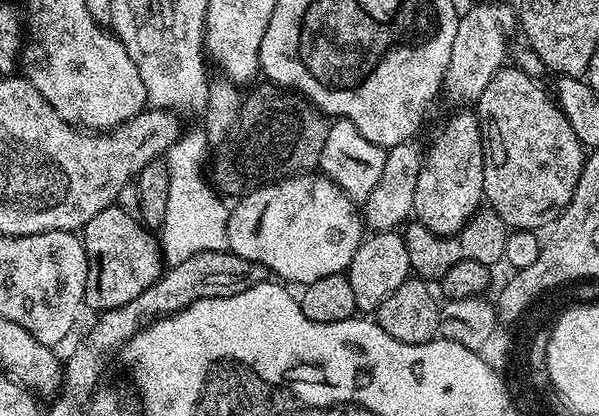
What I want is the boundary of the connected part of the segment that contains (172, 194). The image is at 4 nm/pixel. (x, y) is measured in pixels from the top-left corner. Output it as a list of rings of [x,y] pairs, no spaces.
[[[195,127],[191,130],[188,128],[165,154],[165,160],[169,167],[169,203],[165,210],[165,223],[162,229],[158,230],[157,236],[163,251],[163,260],[168,266],[185,263],[185,259],[189,259],[192,255],[197,255],[201,251],[227,249],[229,205],[213,188],[212,182],[205,172],[205,165],[203,169],[203,160],[207,157],[207,149],[209,150],[207,132],[202,127]]]

